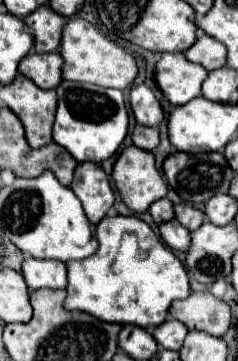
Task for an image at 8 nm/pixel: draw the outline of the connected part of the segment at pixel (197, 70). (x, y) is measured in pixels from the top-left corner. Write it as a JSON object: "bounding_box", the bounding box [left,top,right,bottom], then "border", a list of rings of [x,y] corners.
{"bounding_box":[156,52,206,106],"border":[[[180,52],[162,54],[156,64],[156,82],[164,98],[174,106],[186,104],[192,98],[200,96],[200,88],[206,76],[206,68],[200,68],[200,64],[192,64]]]}

